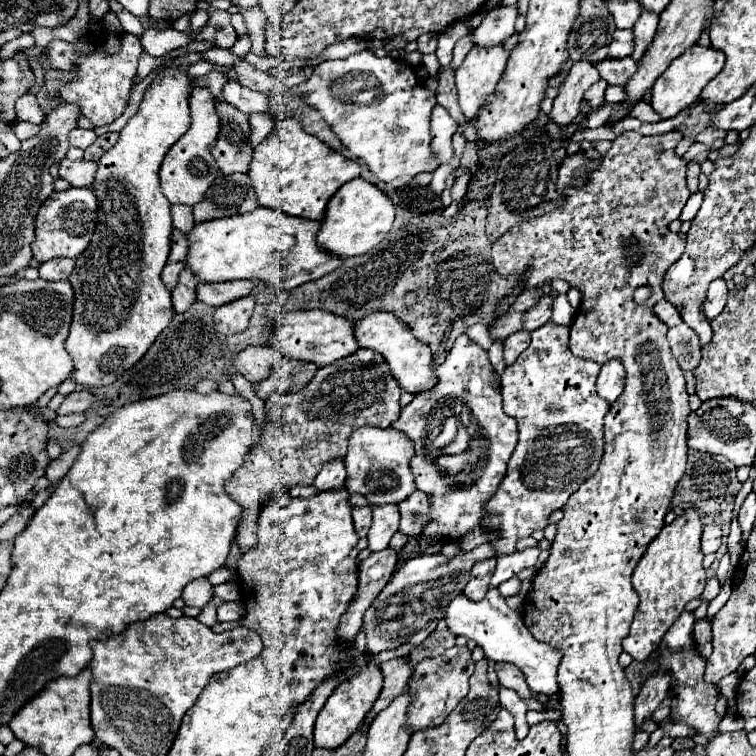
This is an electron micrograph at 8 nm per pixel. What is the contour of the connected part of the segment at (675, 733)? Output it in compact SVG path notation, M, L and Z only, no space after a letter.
M679 722L673 723L670 726L668 735L675 739L678 737L691 737L697 732L694 728L687 726L685 724L680 724Z

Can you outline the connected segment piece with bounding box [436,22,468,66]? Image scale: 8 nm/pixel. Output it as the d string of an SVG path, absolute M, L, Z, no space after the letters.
M456 22L456 24L450 24L442 34L438 34L438 50L436 50L436 56L438 56L438 60L440 60L442 66L450 66L454 44L456 44L466 32L468 32L466 24Z

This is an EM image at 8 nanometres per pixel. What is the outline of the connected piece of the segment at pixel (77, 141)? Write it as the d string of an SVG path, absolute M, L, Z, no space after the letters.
M76 128L74 132L70 132L70 144L76 148L88 148L92 142L96 140L96 134L92 130L84 130L84 128Z

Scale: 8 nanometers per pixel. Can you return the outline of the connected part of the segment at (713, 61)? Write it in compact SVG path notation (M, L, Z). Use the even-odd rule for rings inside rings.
M702 46L690 48L690 52L684 52L678 60L674 60L674 64L670 64L670 68L664 72L664 76L658 78L658 82L654 84L654 90L652 90L650 106L660 114L662 120L678 116L682 110L690 108L694 102L698 102L702 88L712 78L716 78L722 68L724 68L724 54L720 54L718 50L702 48Z

